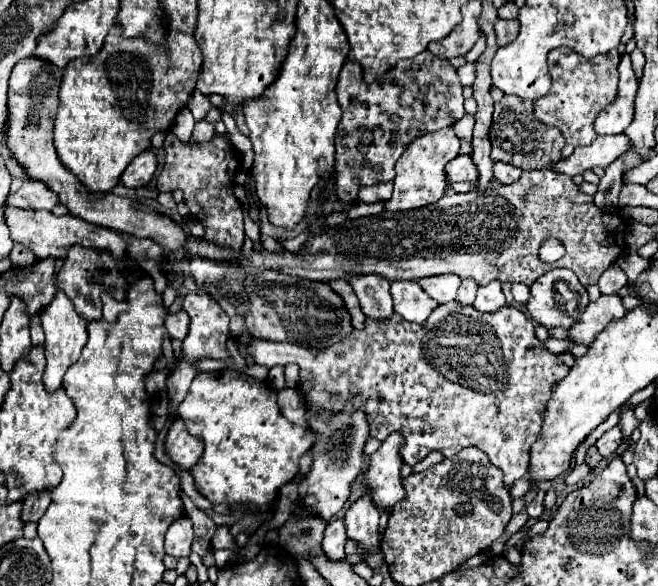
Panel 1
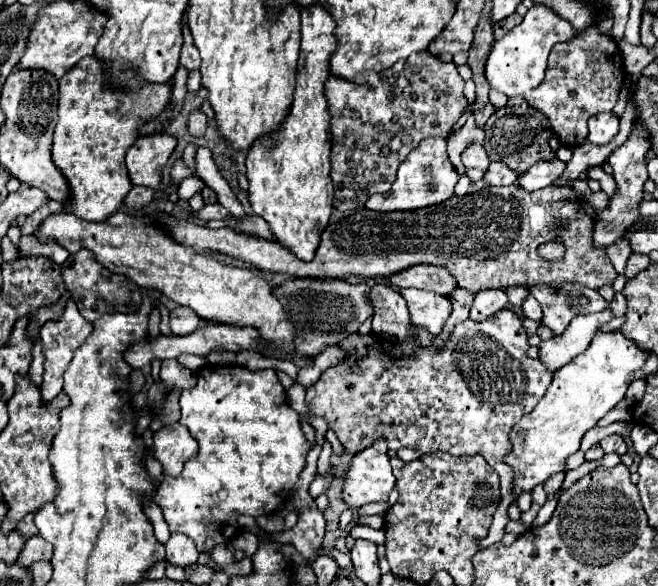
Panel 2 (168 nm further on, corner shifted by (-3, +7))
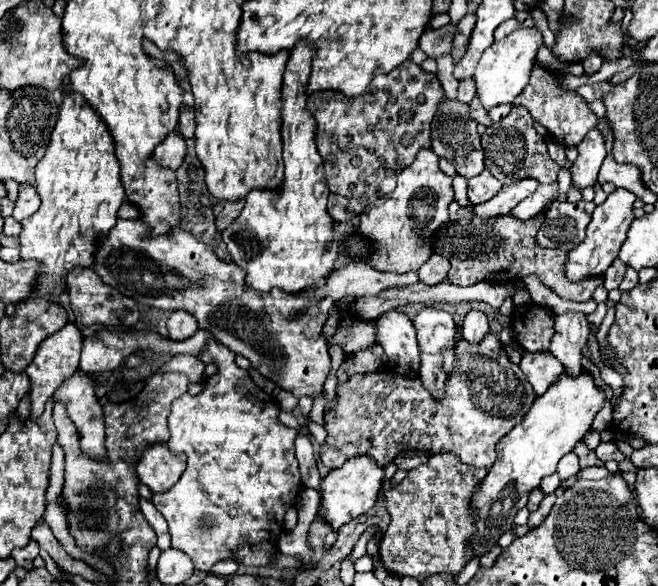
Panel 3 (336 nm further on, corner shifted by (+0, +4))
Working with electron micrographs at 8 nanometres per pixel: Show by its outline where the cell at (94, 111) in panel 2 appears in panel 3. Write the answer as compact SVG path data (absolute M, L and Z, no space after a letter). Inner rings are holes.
M61 88L61 92L63 92L63 102L61 102L61 108L59 108L59 120L57 120L57 124L55 124L55 128L53 128L53 134L51 134L51 142L49 142L49 146L47 146L47 152L45 152L45 156L41 158L41 162L37 164L37 170L35 170L35 176L37 176L35 188L37 188L37 192L39 192L39 196L41 196L41 208L39 208L33 216L29 216L29 218L25 218L25 220L21 222L23 232L21 232L21 236L19 236L19 240L21 240L21 258L35 258L35 260L39 260L39 262L43 264L43 268L41 268L43 274L41 274L39 284L37 284L37 288L35 288L35 296L37 296L37 298L43 298L43 296L57 296L59 292L63 292L63 290L65 290L65 274L67 274L73 266L91 266L91 262L93 262L93 252L95 252L95 244L97 244L95 238L97 238L97 236L105 236L105 234L115 226L115 222L117 222L117 210L119 210L119 206L121 206L123 200L125 200L125 188L123 188L123 182L121 182L121 166L119 166L119 160L117 160L117 156L115 156L115 140L113 140L113 136L111 136L107 124L101 120L101 116L97 116L97 112L95 112L89 104L85 104L87 100L85 100L81 94L69 92L69 96L67 96L65 88Z

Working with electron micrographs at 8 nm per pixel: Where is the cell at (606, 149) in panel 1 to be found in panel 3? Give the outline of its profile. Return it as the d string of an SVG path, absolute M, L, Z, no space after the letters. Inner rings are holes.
M521 178L521 180L513 182L511 186L503 186L501 192L497 196L493 196L489 202L477 204L475 212L485 218L509 214L521 200L531 196L537 190L537 186L539 186L539 182L535 178Z

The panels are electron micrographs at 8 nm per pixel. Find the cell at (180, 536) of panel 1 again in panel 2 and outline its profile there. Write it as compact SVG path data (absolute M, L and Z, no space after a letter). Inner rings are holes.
M180 533L170 535L166 543L166 561L182 569L188 565L194 565L198 561L198 551L196 551L194 541Z

